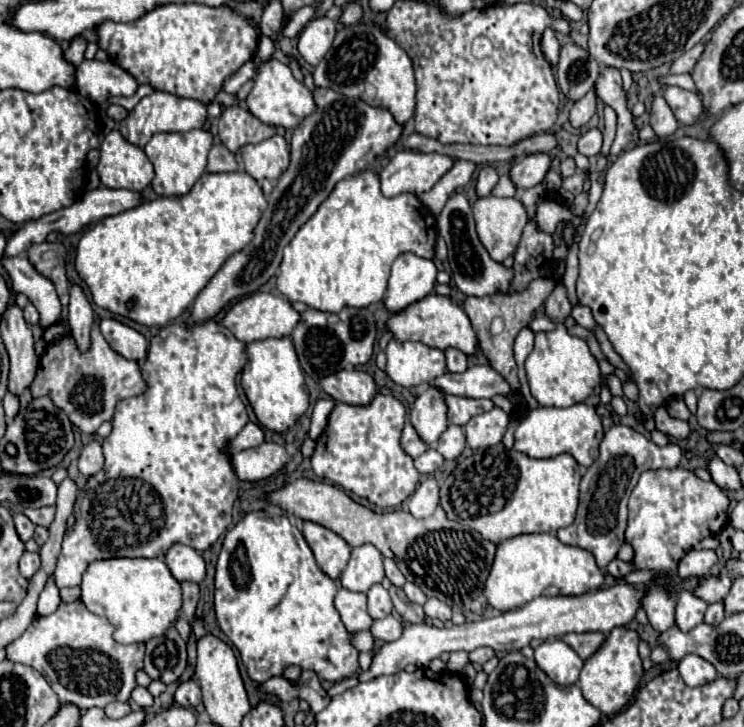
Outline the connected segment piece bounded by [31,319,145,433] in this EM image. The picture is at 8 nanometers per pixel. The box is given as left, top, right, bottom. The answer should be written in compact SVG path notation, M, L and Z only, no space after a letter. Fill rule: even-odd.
M95 319L91 327L91 343L87 351L81 351L75 339L71 339L71 335L63 335L57 341L49 343L47 351L41 355L39 371L31 385L31 395L35 399L43 395L51 397L51 401L61 411L65 411L65 415L81 433L95 433L101 423L111 421L117 401L139 395L143 391L145 391L145 383L141 377L139 365L135 361L127 361L107 345L107 341L99 331L99 319ZM83 379L89 379L93 383L97 381L97 385L87 387L87 393L83 393L81 397L77 397L77 401L73 401L71 395Z

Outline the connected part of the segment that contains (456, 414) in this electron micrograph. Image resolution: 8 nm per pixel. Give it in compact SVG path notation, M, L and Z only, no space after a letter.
M445 395L445 403L449 407L447 417L455 425L467 425L469 419L473 419L475 415L481 415L495 407L491 399L471 399L457 395Z

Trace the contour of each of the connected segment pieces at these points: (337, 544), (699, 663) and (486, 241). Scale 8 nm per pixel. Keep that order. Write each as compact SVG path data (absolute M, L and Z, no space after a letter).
M311 521L303 523L303 535L317 559L319 569L331 579L339 579L349 561L351 547L337 533Z
M687 655L679 661L679 673L683 677L683 681L689 685L689 687L699 687L703 683L711 683L715 681L719 675L715 671L715 667L701 659L699 655Z
M479 197L473 205L477 235L491 259L503 261L513 255L521 231L527 223L527 213L515 197Z

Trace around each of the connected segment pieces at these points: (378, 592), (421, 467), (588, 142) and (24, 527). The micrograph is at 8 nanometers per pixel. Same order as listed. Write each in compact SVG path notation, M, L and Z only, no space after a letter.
M373 585L367 593L367 603L369 603L369 615L373 619L383 619L387 615L391 615L393 611L393 603L389 593L383 589L383 585Z
M429 449L429 451L425 451L423 455L419 455L415 459L415 469L419 473L423 473L423 475L431 475L431 473L435 473L443 465L443 461L445 459L435 449Z
M593 127L585 135L581 135L577 149L587 157L595 157L601 153L601 143L603 143L603 131L599 127Z
M15 515L15 529L17 529L21 541L29 541L33 537L35 525L25 515Z

